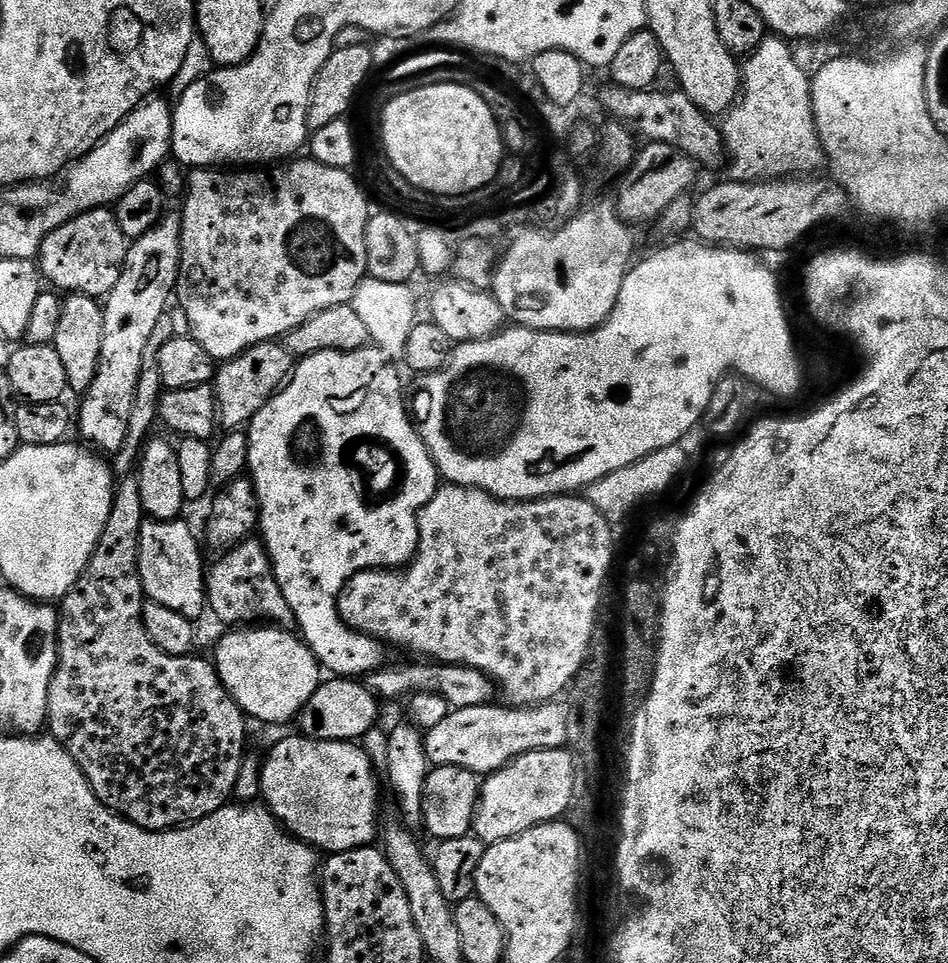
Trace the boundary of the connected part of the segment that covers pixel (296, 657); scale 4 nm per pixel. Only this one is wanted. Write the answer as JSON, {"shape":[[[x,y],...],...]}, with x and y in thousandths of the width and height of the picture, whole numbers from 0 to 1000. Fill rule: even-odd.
{"shape":[[[253,650],[248,654],[241,654],[236,661],[232,665],[232,670],[228,673],[228,681],[226,680],[226,688],[228,691],[228,699],[232,701],[232,706],[236,709],[236,714],[247,725],[247,729],[257,738],[258,745],[275,748],[278,752],[300,752],[303,748],[311,749],[315,745],[316,739],[323,733],[323,729],[327,729],[327,725],[331,725],[331,717],[335,717],[335,712],[340,708],[340,695],[338,688],[333,685],[333,680],[329,678],[324,669],[315,659],[309,658],[307,655],[290,650]]]}

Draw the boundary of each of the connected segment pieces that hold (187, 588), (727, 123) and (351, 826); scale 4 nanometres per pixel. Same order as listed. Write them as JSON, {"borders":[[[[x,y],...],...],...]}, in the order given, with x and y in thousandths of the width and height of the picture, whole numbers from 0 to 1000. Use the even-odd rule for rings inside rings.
{"borders":[[[[153,539],[148,551],[148,599],[152,618],[159,626],[188,633],[188,638],[207,646],[217,636],[217,585],[201,546],[192,541]]],[[[808,39],[800,52],[788,59],[783,66],[783,99],[777,107],[773,108],[770,115],[763,121],[762,136],[764,139],[764,152],[766,155],[766,179],[776,189],[809,189],[811,187],[826,187],[828,185],[844,185],[849,181],[857,181],[861,173],[866,173],[869,166],[869,156],[865,152],[865,140],[861,134],[861,124],[857,113],[857,85],[853,76],[848,76],[846,67],[840,63],[840,58],[831,50],[832,47],[823,39]]],[[[309,762],[309,764],[302,765],[301,768],[293,769],[284,779],[283,786],[280,787],[278,785],[274,794],[274,826],[283,842],[295,853],[301,864],[308,865],[313,872],[316,872],[321,876],[328,876],[330,881],[342,887],[364,885],[365,883],[373,883],[374,881],[386,881],[398,875],[399,860],[397,864],[397,855],[401,852],[401,814],[397,811],[397,802],[392,799],[391,787],[380,776],[379,772],[366,768],[326,768],[323,764]]]]}

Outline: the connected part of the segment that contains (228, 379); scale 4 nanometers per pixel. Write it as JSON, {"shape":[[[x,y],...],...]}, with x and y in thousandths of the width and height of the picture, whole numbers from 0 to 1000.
{"shape":[[[295,355],[273,357],[259,363],[254,370],[235,375],[229,381],[226,391],[231,443],[236,447],[253,447],[265,440],[272,426],[276,426],[283,414],[300,402],[307,391],[309,381],[310,371]]]}

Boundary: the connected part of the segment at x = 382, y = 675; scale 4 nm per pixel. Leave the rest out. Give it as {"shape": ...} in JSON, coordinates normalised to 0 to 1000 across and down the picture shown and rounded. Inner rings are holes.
{"shape":[[[439,687],[443,690],[424,690],[420,694],[407,692],[387,703],[386,711],[402,728],[434,725],[442,719],[462,721],[473,731],[474,736],[508,734],[518,732],[524,726],[525,715],[517,703],[499,694],[486,694],[476,690],[459,687]]]}

